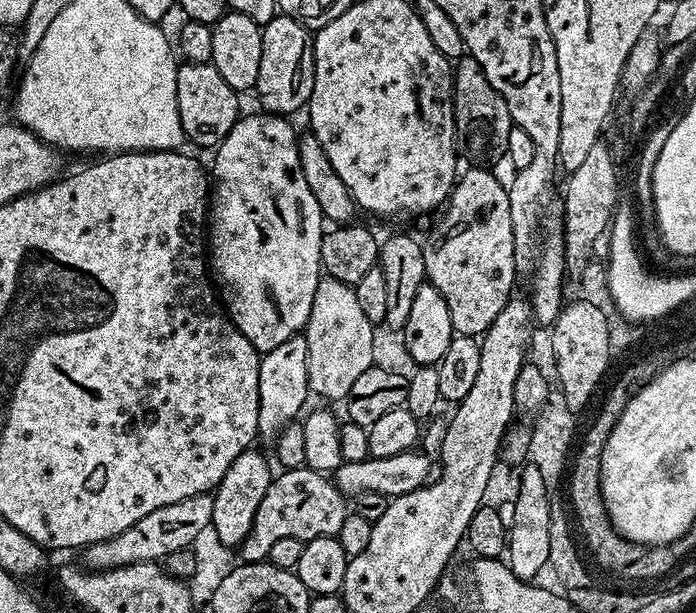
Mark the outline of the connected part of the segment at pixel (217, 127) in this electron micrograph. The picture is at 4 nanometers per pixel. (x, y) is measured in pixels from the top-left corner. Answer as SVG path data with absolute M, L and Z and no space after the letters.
M210 62L207 64L181 63L176 69L176 77L178 78L178 118L182 122L185 137L189 141L193 140L200 148L215 149L224 141L226 134L230 134L230 130L240 119L242 115L241 97L228 85L226 78L218 74L218 70Z

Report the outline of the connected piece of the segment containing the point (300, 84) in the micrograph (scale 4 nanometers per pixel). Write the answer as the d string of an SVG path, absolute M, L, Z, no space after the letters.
M278 14L262 28L262 62L258 62L258 78L254 89L260 95L265 113L287 117L307 105L314 90L314 36L294 18Z

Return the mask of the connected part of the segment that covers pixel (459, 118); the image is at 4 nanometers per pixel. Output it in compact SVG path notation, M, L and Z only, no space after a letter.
M467 54L460 57L454 64L454 75L452 78L452 109L456 119L456 147L459 155L464 156L476 166L491 165L491 160L505 159L508 150L508 139L510 130L514 127L510 118L510 110L490 86L482 66L472 56Z

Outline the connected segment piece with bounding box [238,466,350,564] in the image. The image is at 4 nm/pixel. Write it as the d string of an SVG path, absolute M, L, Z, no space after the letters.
M307 466L281 471L262 497L258 514L254 514L254 526L250 526L250 534L246 534L238 549L239 559L245 564L267 561L270 546L274 546L278 538L298 538L307 542L319 536L336 537L349 514L349 501L338 490L335 479Z

